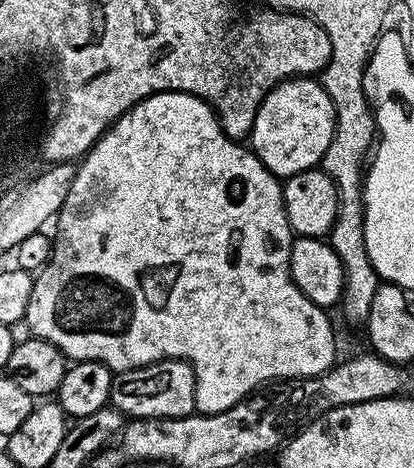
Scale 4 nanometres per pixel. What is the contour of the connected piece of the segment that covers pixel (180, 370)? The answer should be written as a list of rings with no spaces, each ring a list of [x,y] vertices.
[[[159,361],[145,369],[133,369],[113,382],[109,405],[125,419],[183,419],[197,408],[195,403],[195,375],[186,361]]]

